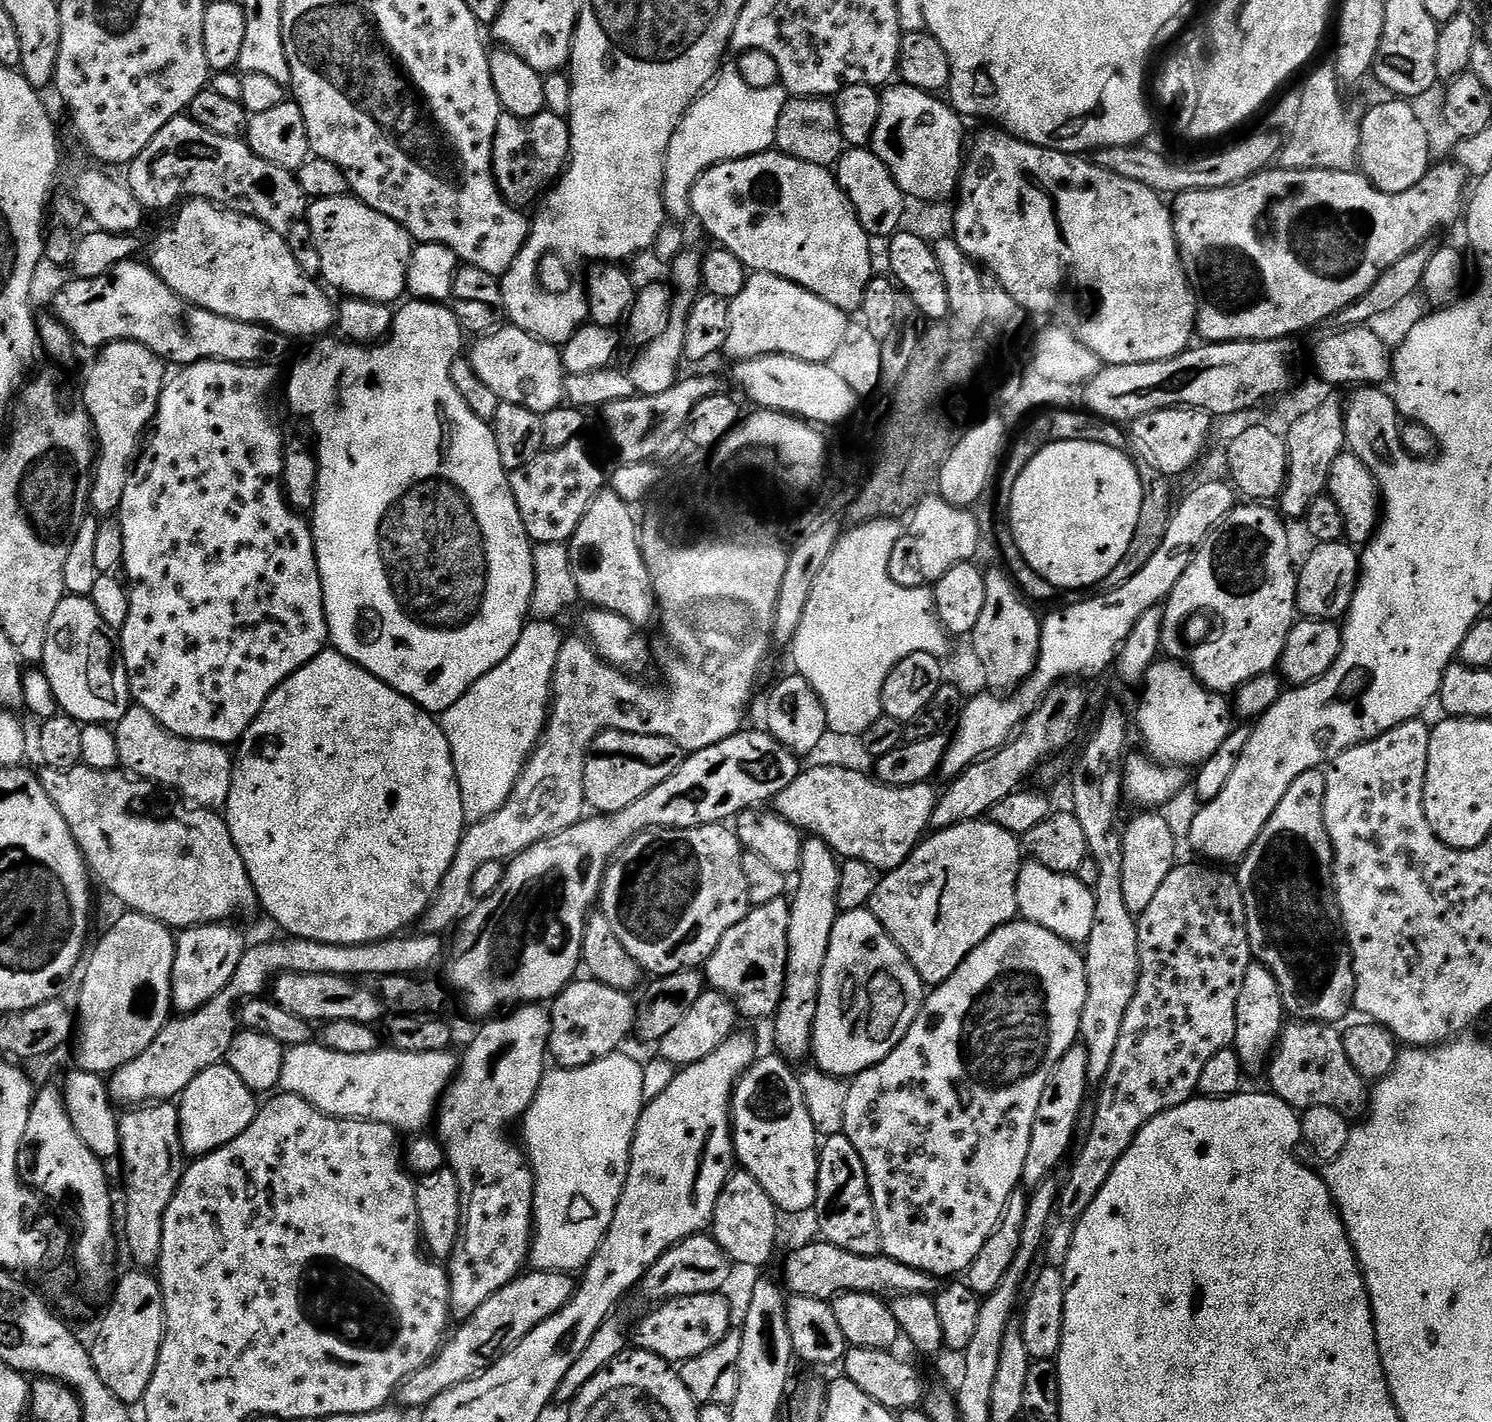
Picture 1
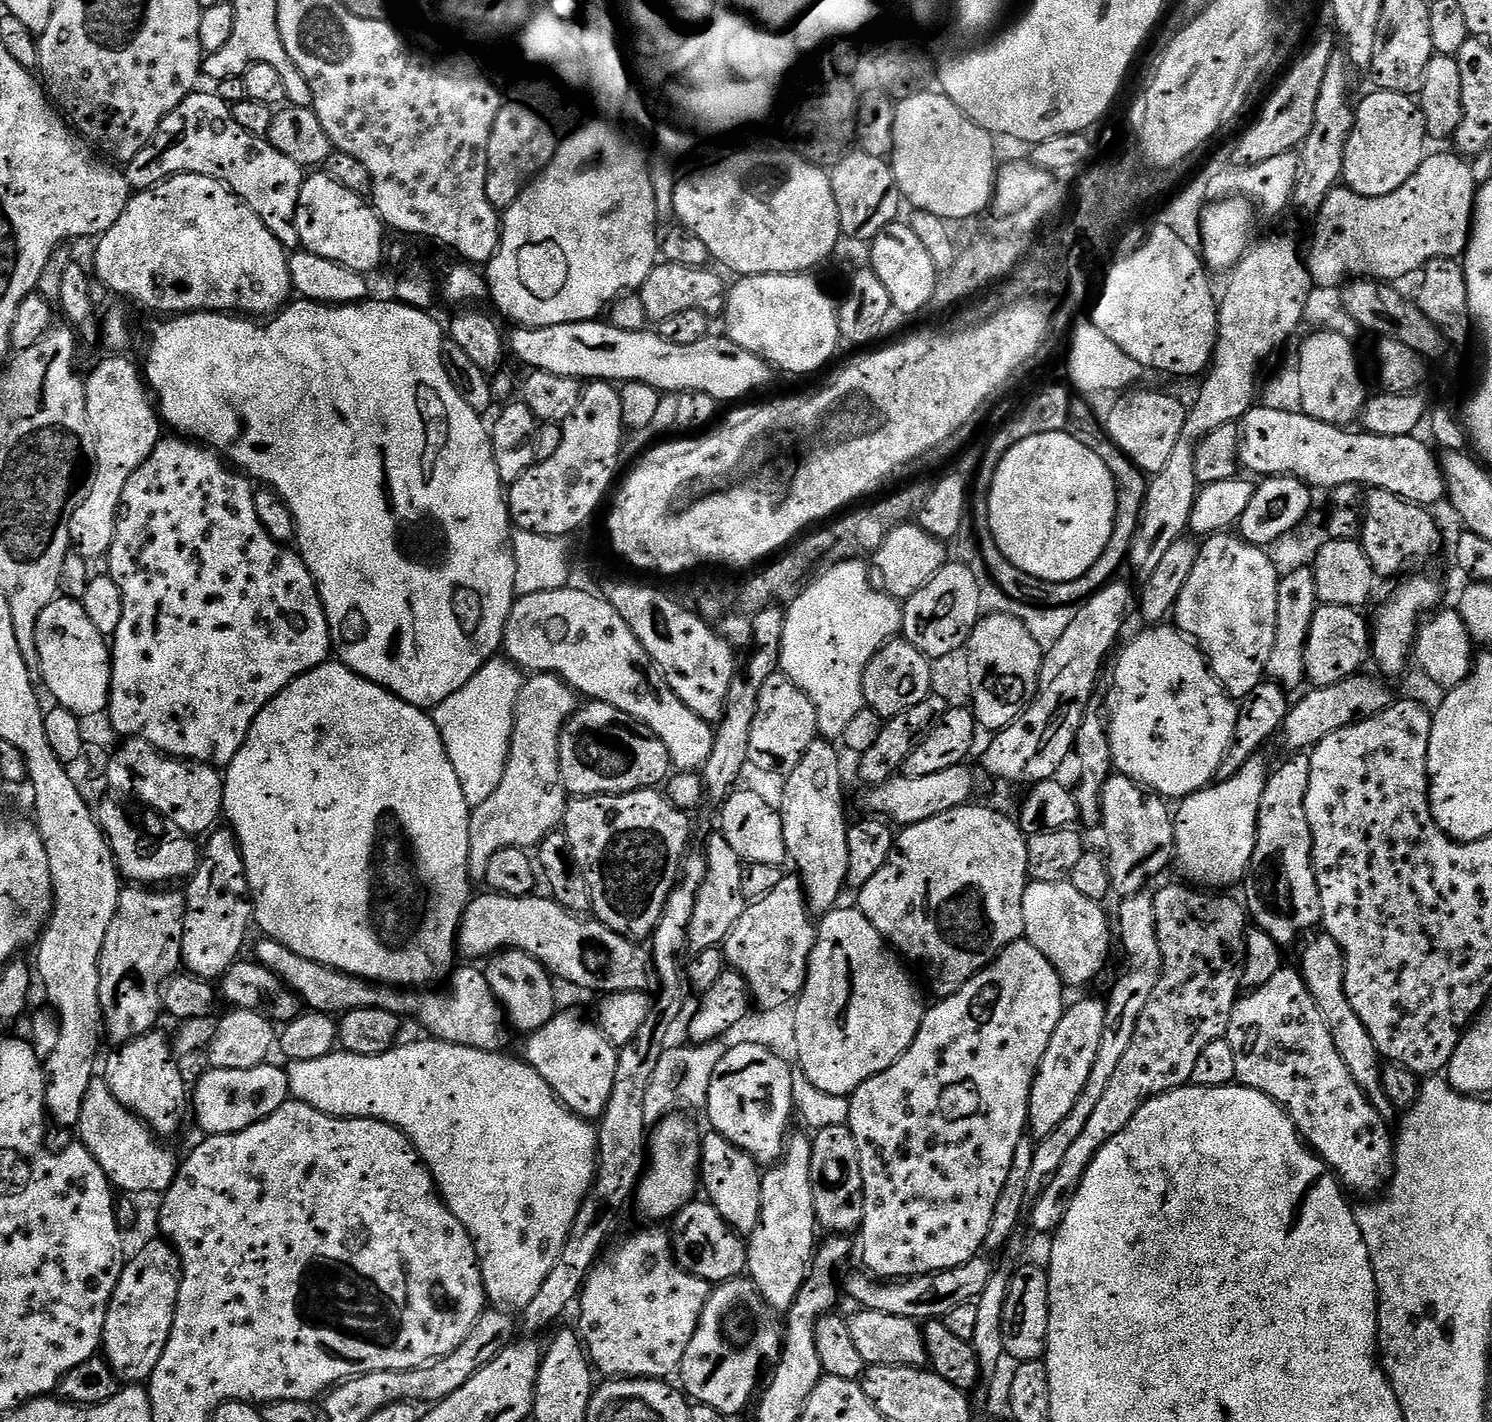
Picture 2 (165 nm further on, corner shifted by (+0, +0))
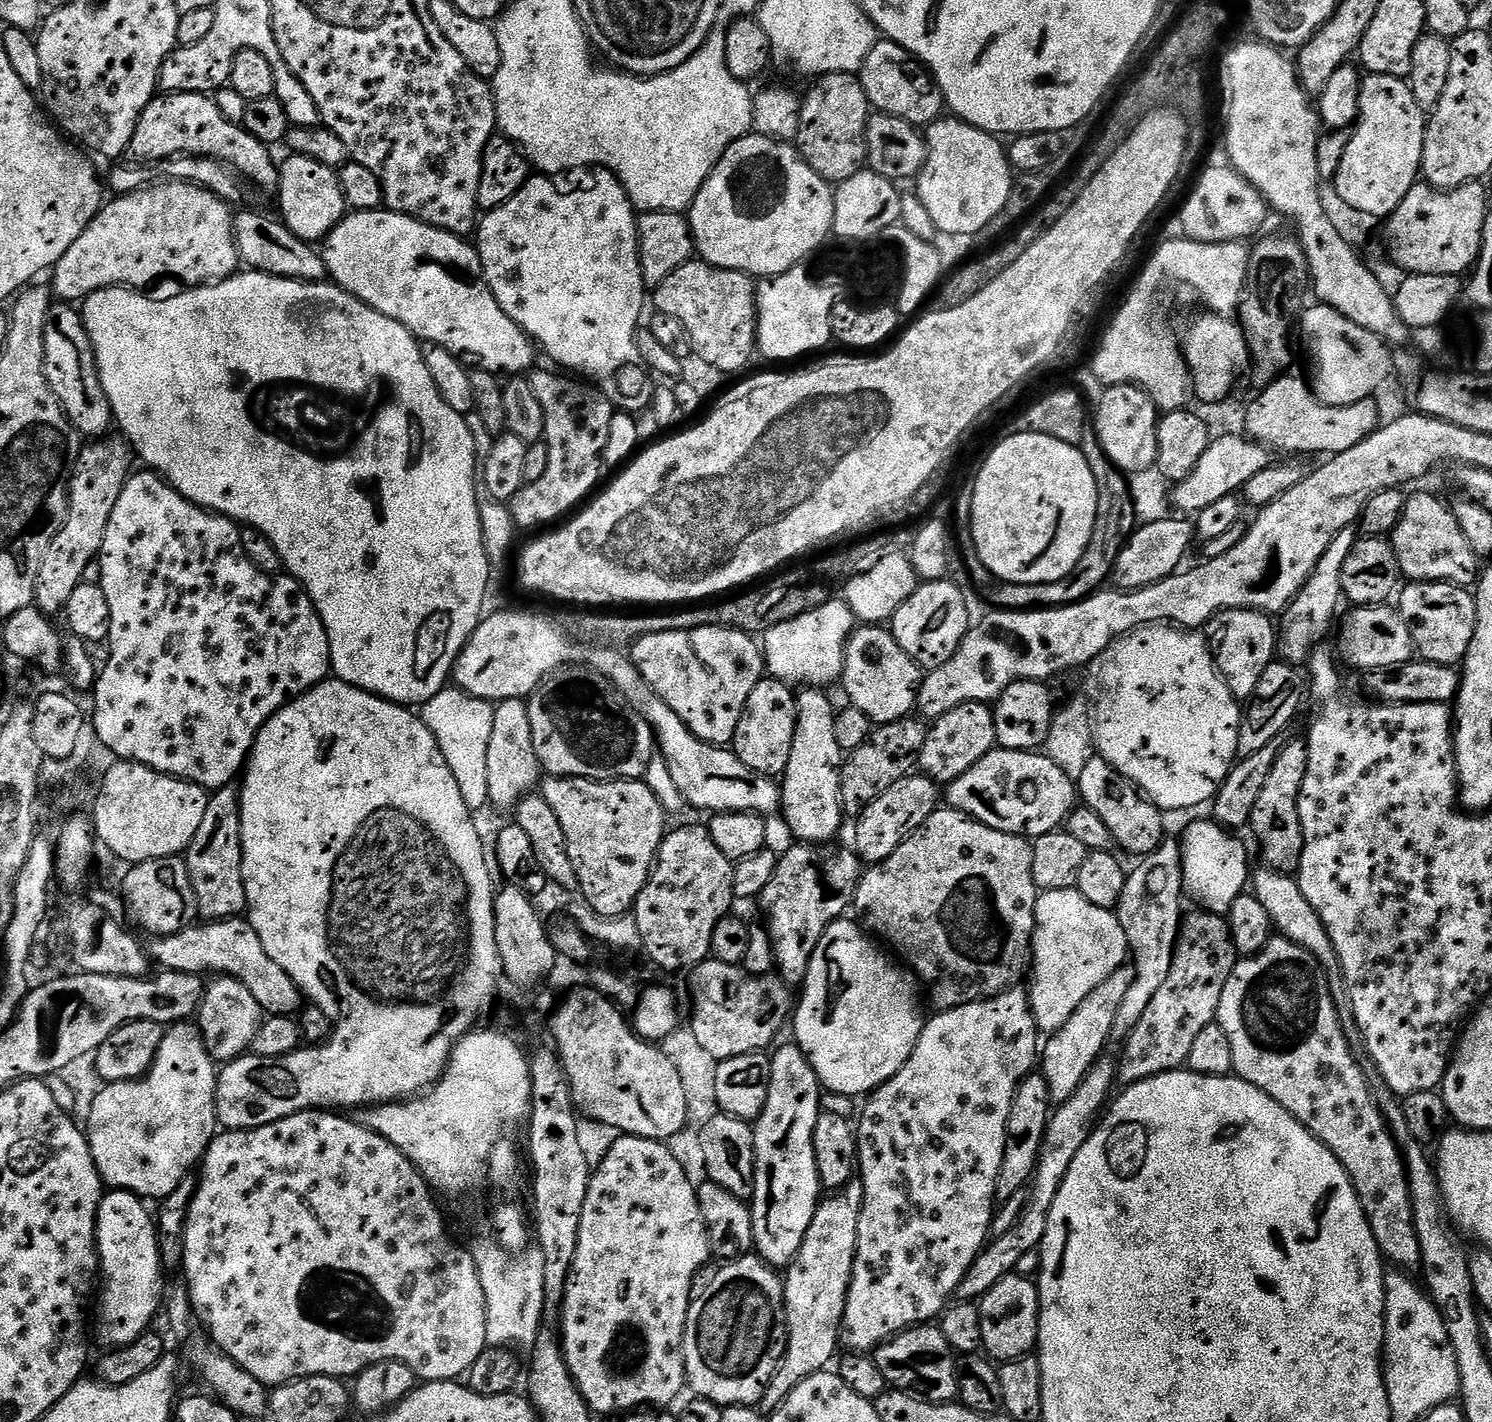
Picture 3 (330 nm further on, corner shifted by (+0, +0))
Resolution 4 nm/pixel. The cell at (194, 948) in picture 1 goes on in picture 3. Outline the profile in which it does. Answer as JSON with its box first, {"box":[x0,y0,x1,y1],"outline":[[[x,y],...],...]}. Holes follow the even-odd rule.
{"box":[186,787,247,921],"outline":[[[239,787],[217,788],[208,797],[206,814],[186,853],[190,882],[196,895],[196,911],[205,921],[230,920],[245,911],[247,898],[242,878],[243,853]]]}

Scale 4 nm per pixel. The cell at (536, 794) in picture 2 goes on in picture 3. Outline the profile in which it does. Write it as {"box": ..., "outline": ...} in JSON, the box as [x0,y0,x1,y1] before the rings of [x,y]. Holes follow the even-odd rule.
{"box":[486,700,542,810],"outline":[[[502,700],[495,705],[495,709],[490,751],[486,753],[486,779],[490,786],[488,802],[493,809],[512,810],[525,796],[537,791],[542,780],[542,769],[534,754],[527,703],[524,700]]]}

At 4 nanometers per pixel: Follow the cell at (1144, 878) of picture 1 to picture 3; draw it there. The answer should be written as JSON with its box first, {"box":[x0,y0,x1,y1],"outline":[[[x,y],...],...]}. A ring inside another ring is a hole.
{"box":[1078,758,1166,858],"outline":[[[1095,758],[1087,763],[1078,781],[1078,796],[1086,807],[1102,818],[1115,840],[1115,847],[1121,853],[1129,852],[1135,858],[1143,858],[1149,856],[1166,838],[1165,813],[1103,758]]]}

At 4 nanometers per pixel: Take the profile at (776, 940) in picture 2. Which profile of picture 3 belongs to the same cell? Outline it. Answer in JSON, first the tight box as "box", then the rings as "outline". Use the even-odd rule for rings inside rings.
{"box":[762,842,862,982],"outline":[[[803,842],[793,845],[788,853],[780,856],[762,903],[768,907],[766,931],[772,941],[775,967],[785,981],[800,982],[822,934],[847,913],[844,912],[847,908],[849,911],[856,895],[856,885],[860,883],[862,864],[852,850],[835,852],[832,846]]]}

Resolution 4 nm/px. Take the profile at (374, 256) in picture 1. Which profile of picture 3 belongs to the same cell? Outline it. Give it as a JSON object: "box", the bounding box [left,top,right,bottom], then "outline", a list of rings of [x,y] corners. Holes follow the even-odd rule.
{"box":[279,156,346,242],"outline":[[[297,156],[287,157],[289,160],[279,165],[280,196],[279,219],[299,240],[309,242],[323,241],[334,230],[334,226],[346,215],[346,205],[340,177],[337,169],[322,166],[322,162],[314,162],[314,158]]]}

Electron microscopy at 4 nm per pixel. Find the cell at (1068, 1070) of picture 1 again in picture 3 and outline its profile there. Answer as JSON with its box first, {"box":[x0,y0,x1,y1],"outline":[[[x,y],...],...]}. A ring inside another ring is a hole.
{"box":[1038,971,1132,1105],"outline":[[[1127,971],[1113,973],[1097,988],[1090,990],[1090,994],[1086,994],[1082,1006],[1070,1014],[1070,1022],[1066,1022],[1062,1030],[1051,1033],[1045,1039],[1048,1040],[1045,1044],[1043,1041],[1038,1068],[1046,1078],[1046,1086],[1050,1086],[1050,1094],[1057,1105],[1067,1102],[1074,1090],[1082,1086],[1082,1078],[1086,1078],[1096,1061],[1105,1055],[1104,1047],[1112,1040],[1114,1018],[1118,1018],[1118,1006],[1122,1006],[1122,998],[1126,998],[1126,990],[1130,990],[1131,981],[1132,977]]]}

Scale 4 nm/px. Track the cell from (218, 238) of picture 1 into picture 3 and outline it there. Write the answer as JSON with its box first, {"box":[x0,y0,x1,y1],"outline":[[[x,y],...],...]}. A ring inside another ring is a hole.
{"box":[50,180,241,302],"outline":[[[172,180],[164,182],[168,184],[156,184],[139,188],[137,192],[125,192],[117,195],[116,200],[109,199],[107,203],[101,207],[99,214],[92,219],[90,226],[86,226],[86,230],[82,230],[82,234],[78,234],[78,242],[74,242],[74,246],[70,246],[70,250],[66,250],[66,254],[62,254],[62,258],[57,262],[55,268],[51,269],[50,287],[52,295],[60,302],[80,302],[85,296],[94,294],[103,288],[135,288],[137,290],[148,290],[151,284],[160,284],[163,280],[168,280],[164,284],[165,293],[172,294],[177,291],[178,285],[172,280],[177,280],[180,286],[185,289],[199,288],[202,284],[211,284],[218,280],[227,280],[230,276],[235,276],[241,267],[240,251],[236,245],[236,229],[234,227],[234,212],[229,201],[220,199],[210,190],[199,188],[196,184],[186,184],[182,180]]]}

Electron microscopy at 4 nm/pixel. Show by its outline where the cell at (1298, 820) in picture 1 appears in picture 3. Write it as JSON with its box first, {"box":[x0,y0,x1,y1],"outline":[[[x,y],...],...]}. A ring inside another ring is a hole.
{"box":[1250,739,1307,874],"outline":[[[1289,739],[1278,754],[1274,768],[1270,770],[1270,778],[1266,778],[1266,786],[1262,786],[1262,795],[1254,805],[1250,832],[1256,835],[1256,840],[1260,843],[1260,856],[1264,859],[1261,861],[1275,872],[1292,874],[1300,866],[1304,839],[1296,800],[1300,797],[1302,782],[1306,778],[1307,765],[1307,743],[1303,739]]]}

